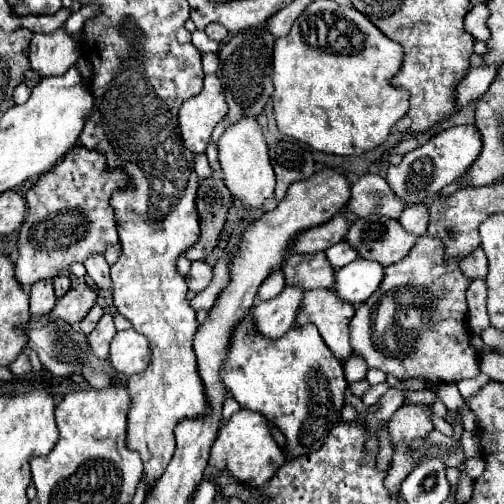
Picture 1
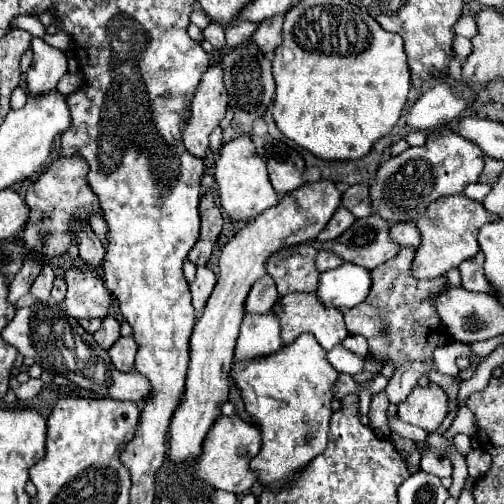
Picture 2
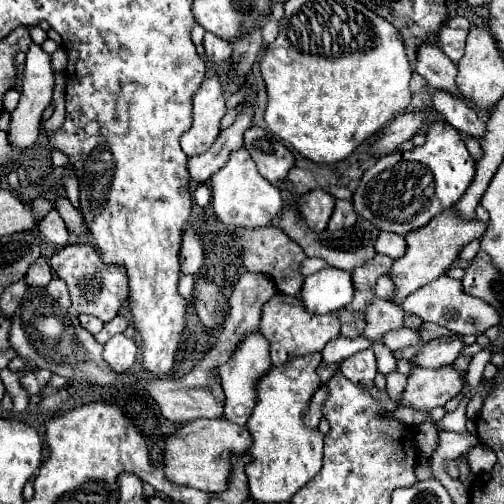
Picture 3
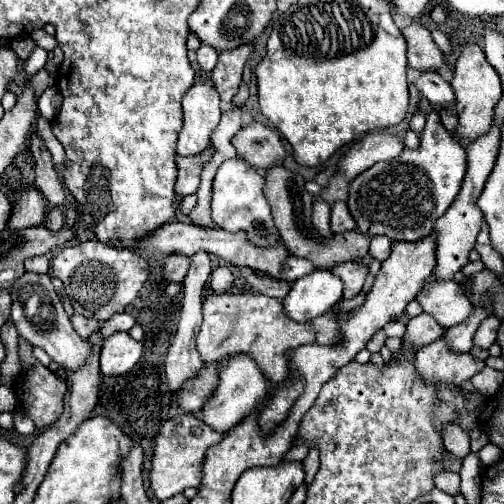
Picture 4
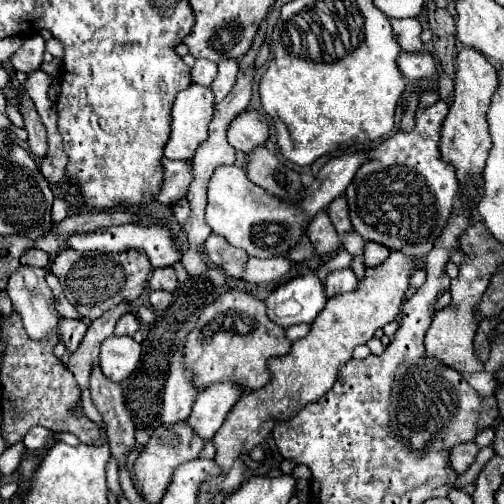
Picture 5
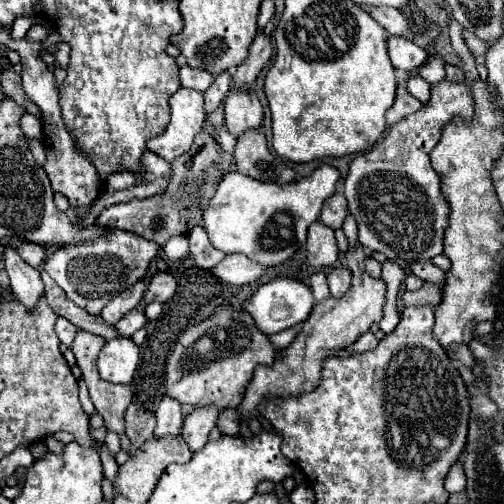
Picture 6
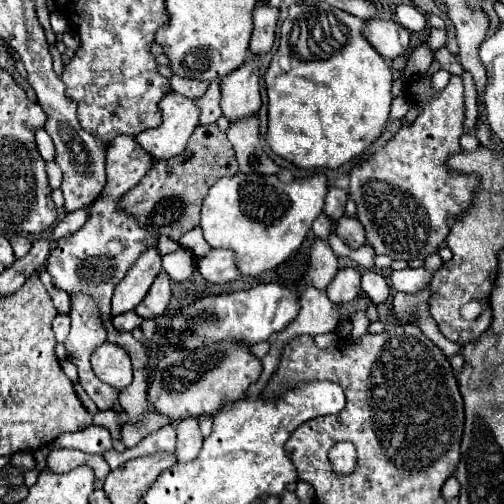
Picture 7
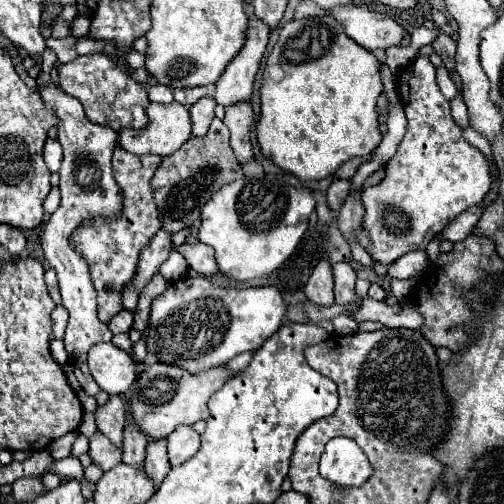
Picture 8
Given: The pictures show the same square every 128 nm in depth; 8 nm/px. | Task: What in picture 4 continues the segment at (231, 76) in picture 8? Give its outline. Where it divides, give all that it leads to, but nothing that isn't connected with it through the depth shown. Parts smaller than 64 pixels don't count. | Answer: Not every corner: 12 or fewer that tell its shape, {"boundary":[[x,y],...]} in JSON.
{"boundary":[[244,126],[232,144],[250,166],[270,170],[286,158],[276,130]]}

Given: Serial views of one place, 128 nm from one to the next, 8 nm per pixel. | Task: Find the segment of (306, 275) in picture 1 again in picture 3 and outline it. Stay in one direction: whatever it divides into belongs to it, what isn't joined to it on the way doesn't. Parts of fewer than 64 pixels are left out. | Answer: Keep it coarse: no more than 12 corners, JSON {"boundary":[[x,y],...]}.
{"boundary":[[274,226],[238,232],[242,264],[300,294],[306,254]]}

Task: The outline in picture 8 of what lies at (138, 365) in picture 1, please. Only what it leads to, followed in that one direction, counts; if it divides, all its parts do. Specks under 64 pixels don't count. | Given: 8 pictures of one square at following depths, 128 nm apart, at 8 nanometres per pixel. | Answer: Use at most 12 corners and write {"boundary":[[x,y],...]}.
{"boundary":[[112,342],[88,352],[96,384],[124,394],[136,380],[132,358]]}

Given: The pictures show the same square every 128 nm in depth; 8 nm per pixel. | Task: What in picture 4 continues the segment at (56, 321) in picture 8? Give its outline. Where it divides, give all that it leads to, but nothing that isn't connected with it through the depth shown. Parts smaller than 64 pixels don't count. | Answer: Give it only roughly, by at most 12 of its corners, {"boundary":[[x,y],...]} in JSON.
{"boundary":[[72,316],[76,332],[88,338],[98,332],[100,322],[94,318]]}

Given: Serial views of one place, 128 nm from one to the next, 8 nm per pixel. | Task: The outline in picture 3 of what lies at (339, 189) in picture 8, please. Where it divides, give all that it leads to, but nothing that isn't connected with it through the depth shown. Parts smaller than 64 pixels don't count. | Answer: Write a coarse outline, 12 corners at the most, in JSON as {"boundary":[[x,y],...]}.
{"boundary":[[336,200],[328,230],[356,224],[356,214],[350,200]]}

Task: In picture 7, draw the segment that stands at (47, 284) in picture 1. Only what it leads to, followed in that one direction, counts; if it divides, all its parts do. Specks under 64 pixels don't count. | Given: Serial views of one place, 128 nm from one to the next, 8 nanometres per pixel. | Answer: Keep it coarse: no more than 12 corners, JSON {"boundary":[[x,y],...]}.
{"boundary":[[24,236],[10,238],[16,258],[24,258],[32,242]]}

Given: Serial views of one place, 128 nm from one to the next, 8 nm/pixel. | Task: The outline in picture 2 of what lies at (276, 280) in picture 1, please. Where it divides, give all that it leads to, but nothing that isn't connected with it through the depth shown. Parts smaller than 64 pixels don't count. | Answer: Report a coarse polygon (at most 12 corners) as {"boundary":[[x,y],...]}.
{"boundary":[[270,276],[258,280],[246,300],[246,312],[268,312],[278,302]]}

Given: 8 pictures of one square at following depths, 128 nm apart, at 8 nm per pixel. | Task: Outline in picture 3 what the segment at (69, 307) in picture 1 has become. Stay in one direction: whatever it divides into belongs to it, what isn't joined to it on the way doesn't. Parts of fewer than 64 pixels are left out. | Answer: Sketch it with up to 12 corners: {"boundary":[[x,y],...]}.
{"boundary":[[70,244],[50,258],[68,284],[74,314],[108,322],[128,296],[124,268],[94,246]]}

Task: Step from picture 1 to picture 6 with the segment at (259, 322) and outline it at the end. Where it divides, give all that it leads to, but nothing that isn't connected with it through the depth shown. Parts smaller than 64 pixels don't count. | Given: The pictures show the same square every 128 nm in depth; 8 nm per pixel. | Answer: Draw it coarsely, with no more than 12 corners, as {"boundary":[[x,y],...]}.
{"boundary":[[196,406],[182,436],[198,452],[218,426],[218,406]]}

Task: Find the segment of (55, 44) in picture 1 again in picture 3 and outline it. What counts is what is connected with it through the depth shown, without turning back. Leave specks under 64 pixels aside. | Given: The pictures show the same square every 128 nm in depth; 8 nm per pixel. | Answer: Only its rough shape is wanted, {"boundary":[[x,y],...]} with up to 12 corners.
{"boundary":[[38,44],[26,54],[10,144],[30,148],[52,102],[52,58]]}

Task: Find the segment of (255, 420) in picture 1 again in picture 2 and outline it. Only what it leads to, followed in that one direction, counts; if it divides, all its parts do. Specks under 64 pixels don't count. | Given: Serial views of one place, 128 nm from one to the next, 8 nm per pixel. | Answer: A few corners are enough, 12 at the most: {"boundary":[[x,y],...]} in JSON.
{"boundary":[[238,414],[210,428],[196,476],[246,494],[258,482],[250,460],[262,434]]}

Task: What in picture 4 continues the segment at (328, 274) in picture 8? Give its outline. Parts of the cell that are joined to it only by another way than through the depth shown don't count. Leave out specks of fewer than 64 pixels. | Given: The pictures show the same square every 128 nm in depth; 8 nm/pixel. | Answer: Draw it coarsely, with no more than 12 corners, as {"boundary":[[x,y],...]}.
{"boundary":[[314,200],[312,224],[320,234],[330,234],[330,204]]}

